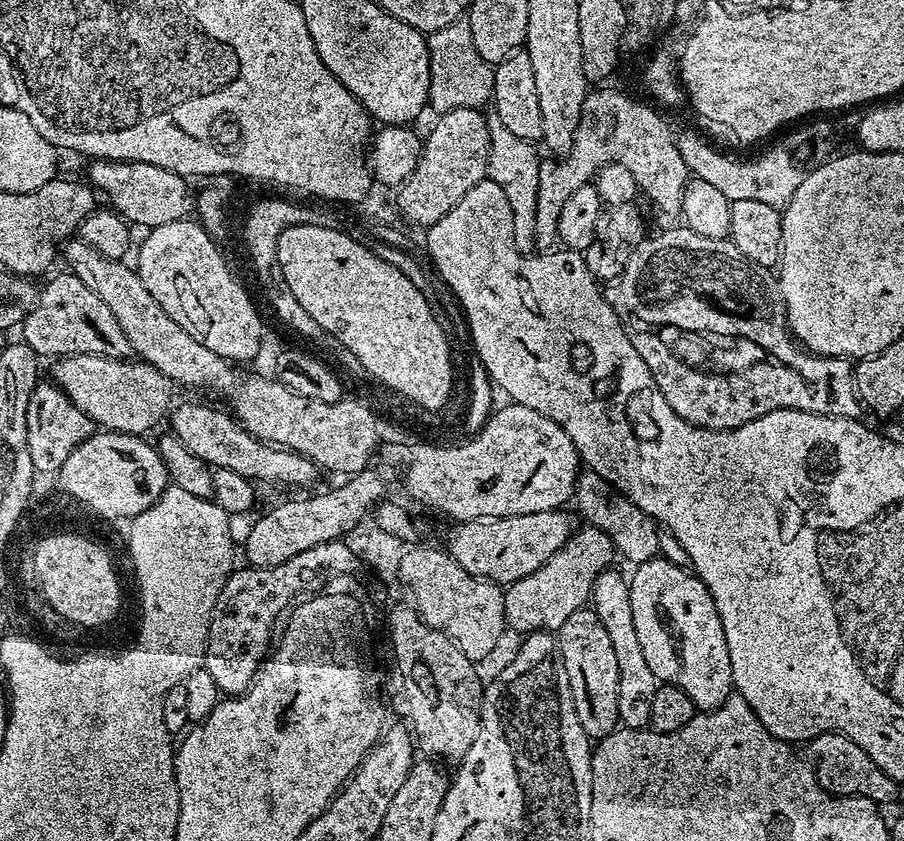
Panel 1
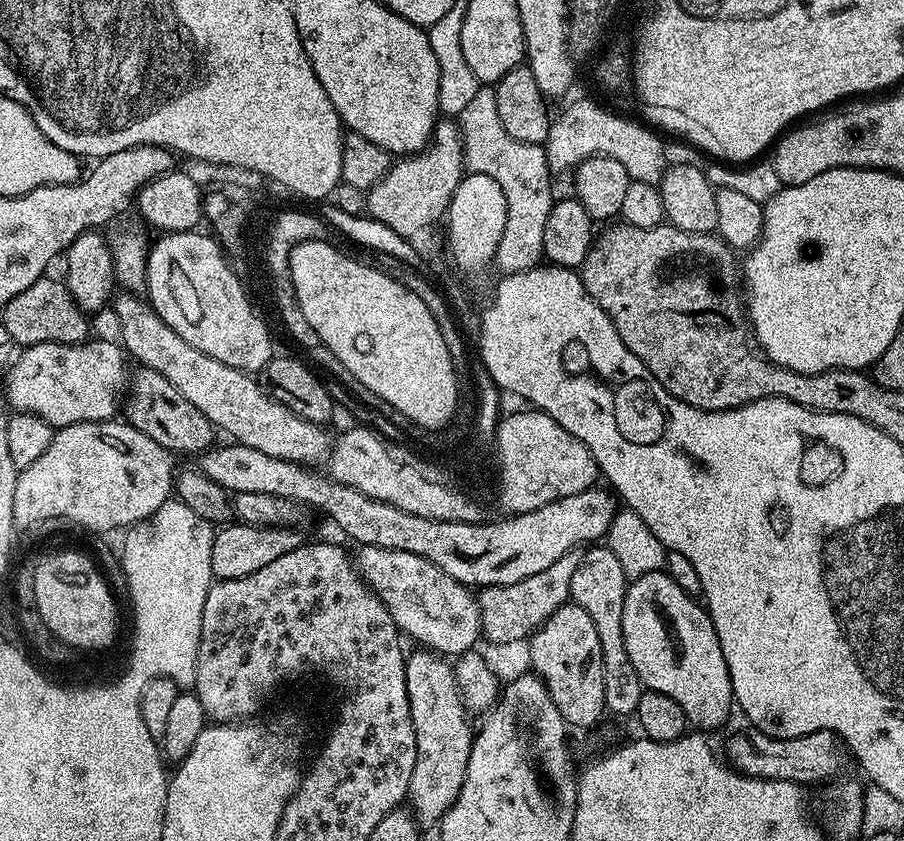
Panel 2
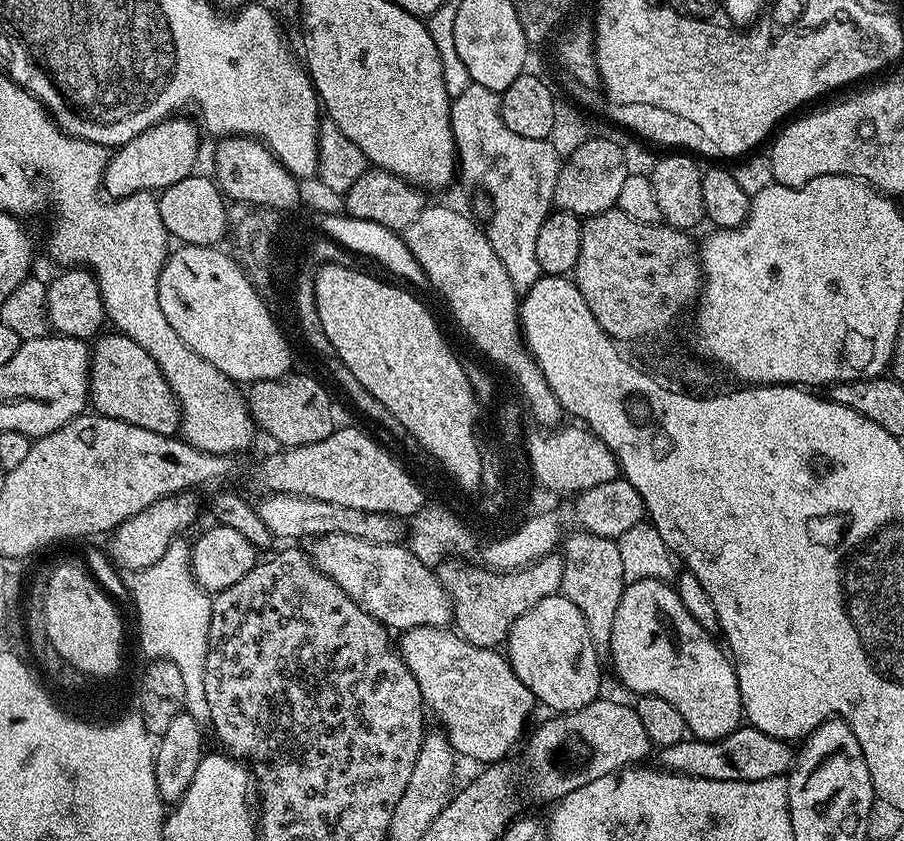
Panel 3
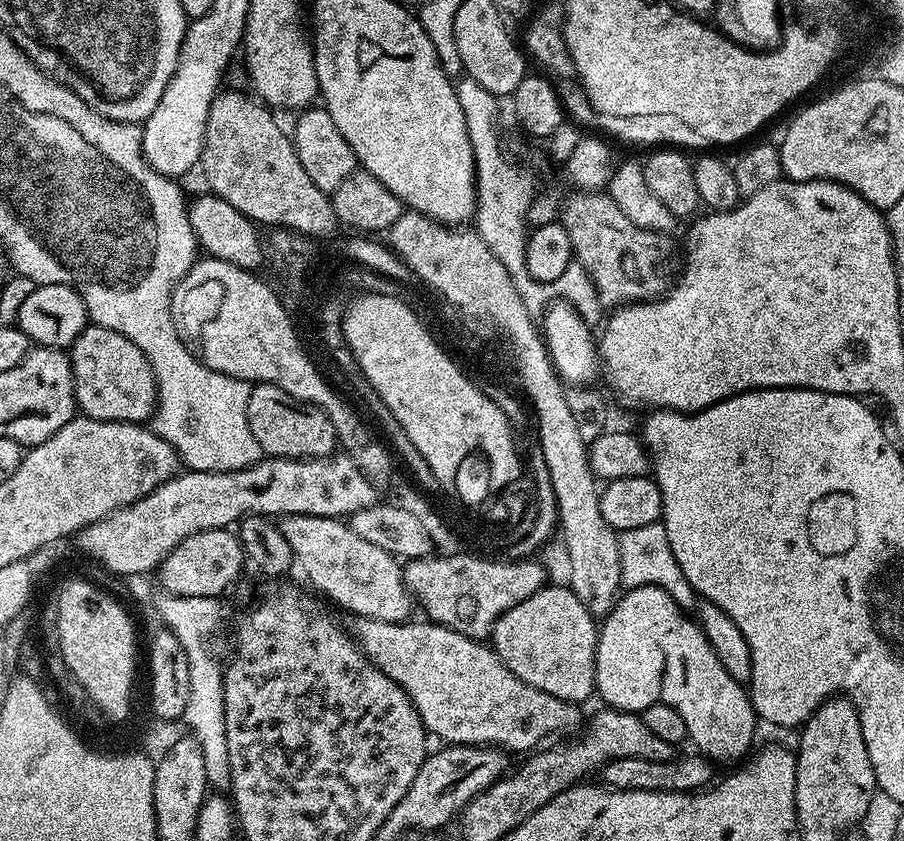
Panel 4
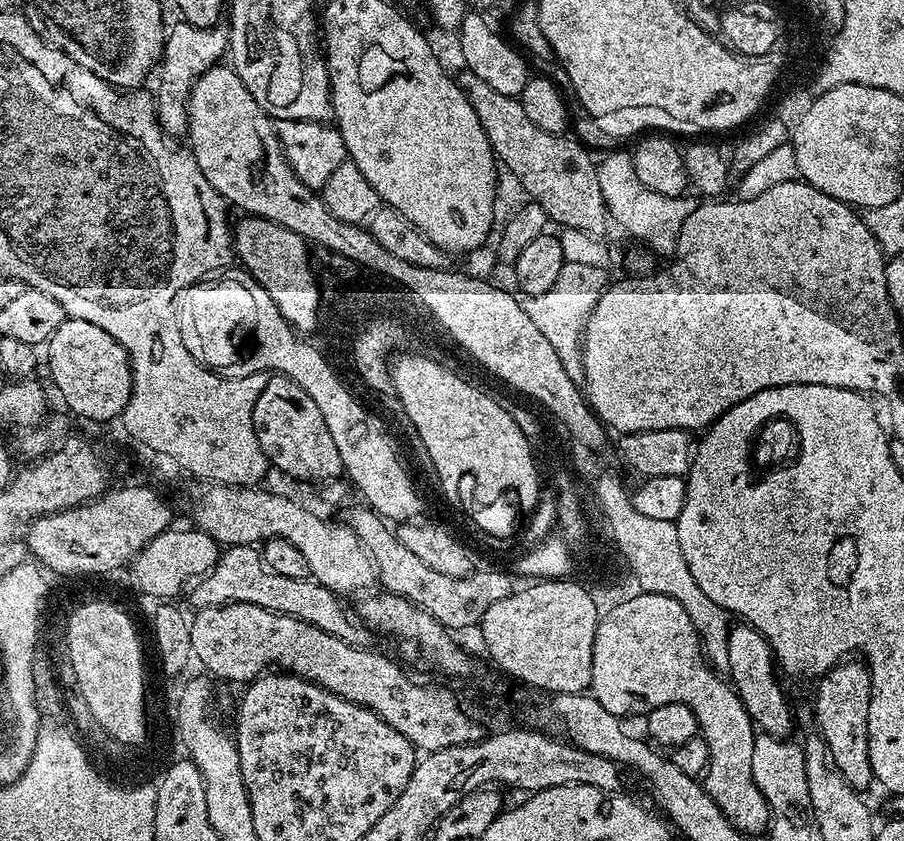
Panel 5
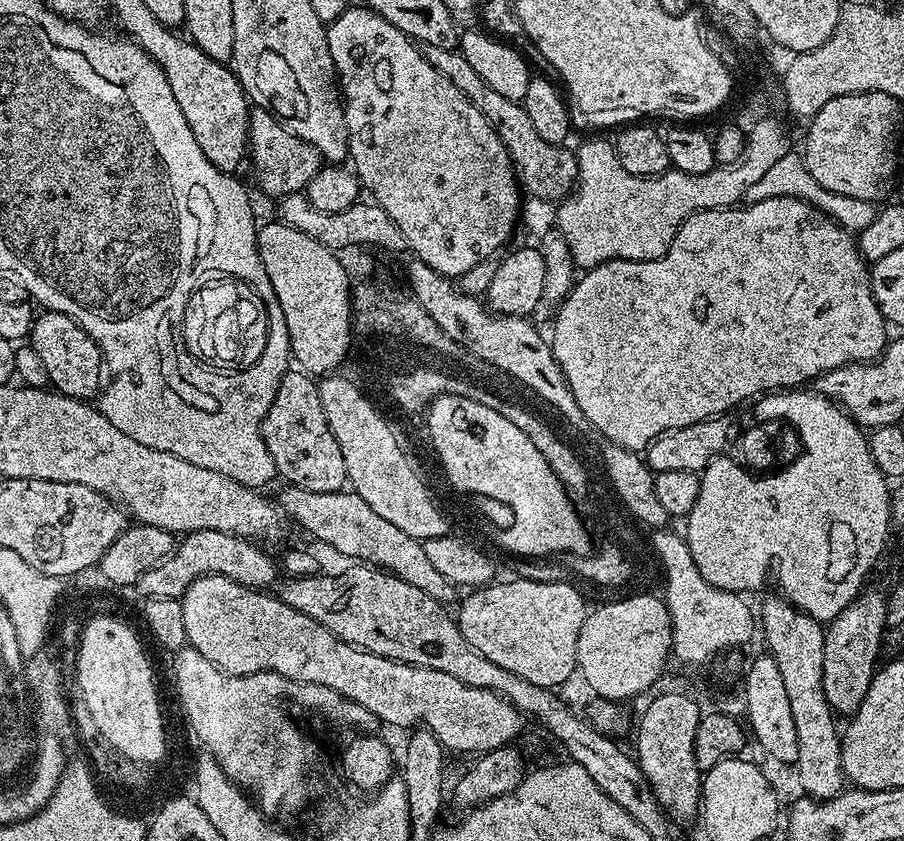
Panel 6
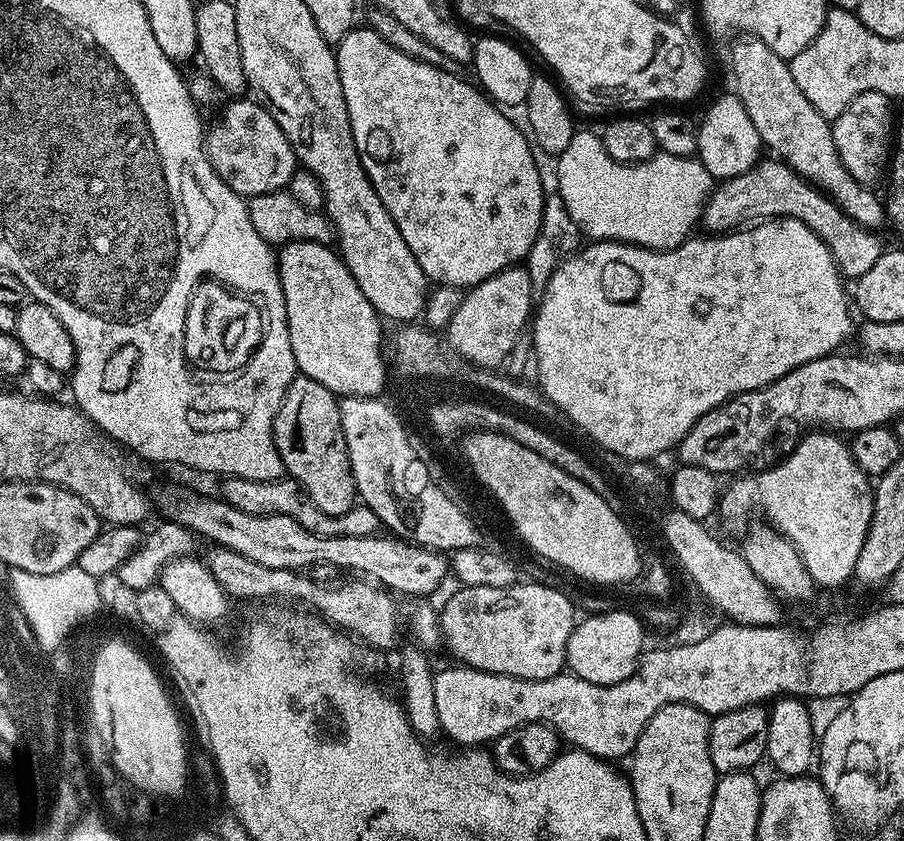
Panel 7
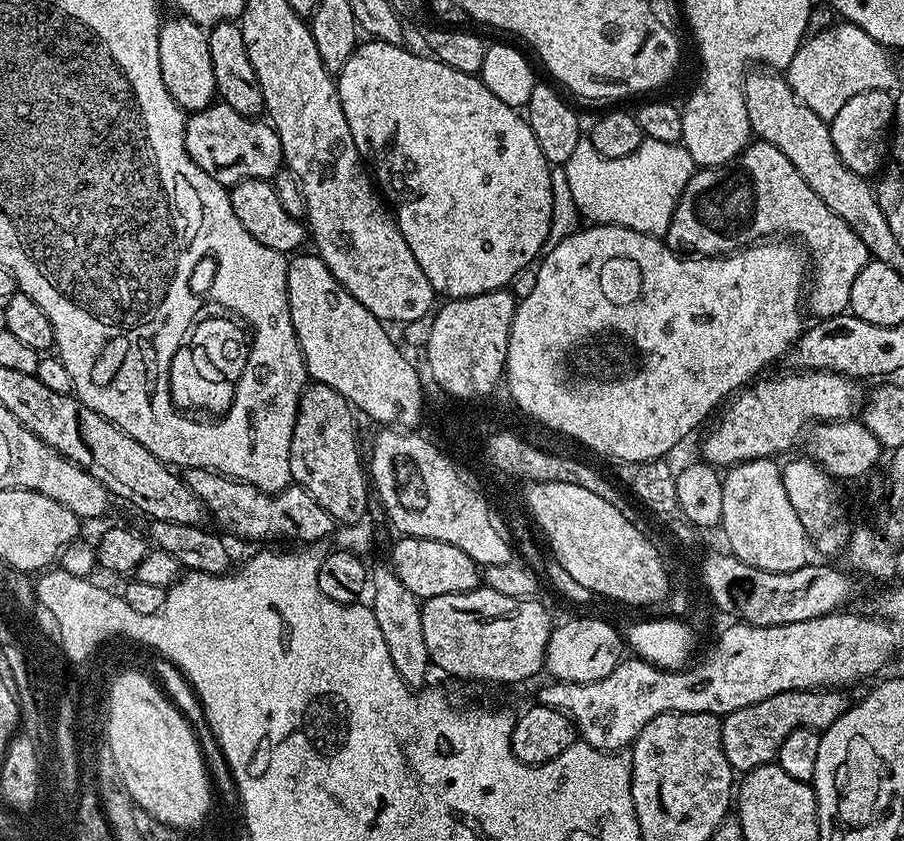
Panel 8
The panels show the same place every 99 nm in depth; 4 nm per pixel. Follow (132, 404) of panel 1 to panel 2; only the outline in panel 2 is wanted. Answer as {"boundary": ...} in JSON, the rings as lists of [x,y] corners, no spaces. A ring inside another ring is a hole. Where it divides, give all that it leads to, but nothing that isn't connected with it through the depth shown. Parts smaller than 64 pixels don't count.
{"boundary":[[[115,339],[86,340],[75,344],[42,342],[27,345],[21,351],[24,353],[21,356],[19,353],[7,369],[8,377],[4,380],[7,407],[42,418],[56,430],[71,424],[113,419],[122,404],[120,391],[128,376],[129,361]]]}

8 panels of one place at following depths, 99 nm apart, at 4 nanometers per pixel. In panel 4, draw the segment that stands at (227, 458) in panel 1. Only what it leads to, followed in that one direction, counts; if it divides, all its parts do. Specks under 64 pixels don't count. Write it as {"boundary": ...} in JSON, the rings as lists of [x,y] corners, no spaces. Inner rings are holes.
{"boundary":[[[89,323],[70,349],[76,407],[95,420],[127,424],[147,421],[156,410],[156,379],[150,362],[130,338],[101,324]]]}

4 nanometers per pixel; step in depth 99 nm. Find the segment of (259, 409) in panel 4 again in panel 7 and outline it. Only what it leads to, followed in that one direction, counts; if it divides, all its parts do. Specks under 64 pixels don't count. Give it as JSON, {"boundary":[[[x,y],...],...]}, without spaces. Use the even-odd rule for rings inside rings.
{"boundary":[[[299,374],[292,379],[286,390],[286,398],[276,415],[272,433],[285,473],[300,485],[300,489],[307,494],[318,511],[325,516],[341,516],[357,507],[356,483],[346,450],[346,434],[342,434],[340,400],[330,390],[326,390],[322,382],[314,382],[314,378]]]}

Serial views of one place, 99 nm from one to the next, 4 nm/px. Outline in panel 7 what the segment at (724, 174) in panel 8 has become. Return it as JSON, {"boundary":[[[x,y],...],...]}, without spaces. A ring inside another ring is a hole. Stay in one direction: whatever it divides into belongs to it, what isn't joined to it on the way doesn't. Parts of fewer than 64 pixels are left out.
{"boundary":[[[776,158],[761,159],[751,170],[738,174],[729,180],[721,180],[712,189],[712,195],[704,203],[704,214],[702,224],[709,233],[723,234],[725,232],[734,232],[753,222],[763,222],[773,218],[789,216],[814,230],[822,242],[826,242],[828,249],[832,251],[832,257],[836,259],[836,264],[840,268],[840,275],[845,278],[858,278],[878,262],[878,258],[886,251],[886,244],[879,240],[875,231],[858,226],[843,210],[828,199],[819,189],[812,187],[807,180],[800,177],[794,169],[789,168],[787,164]]]}

